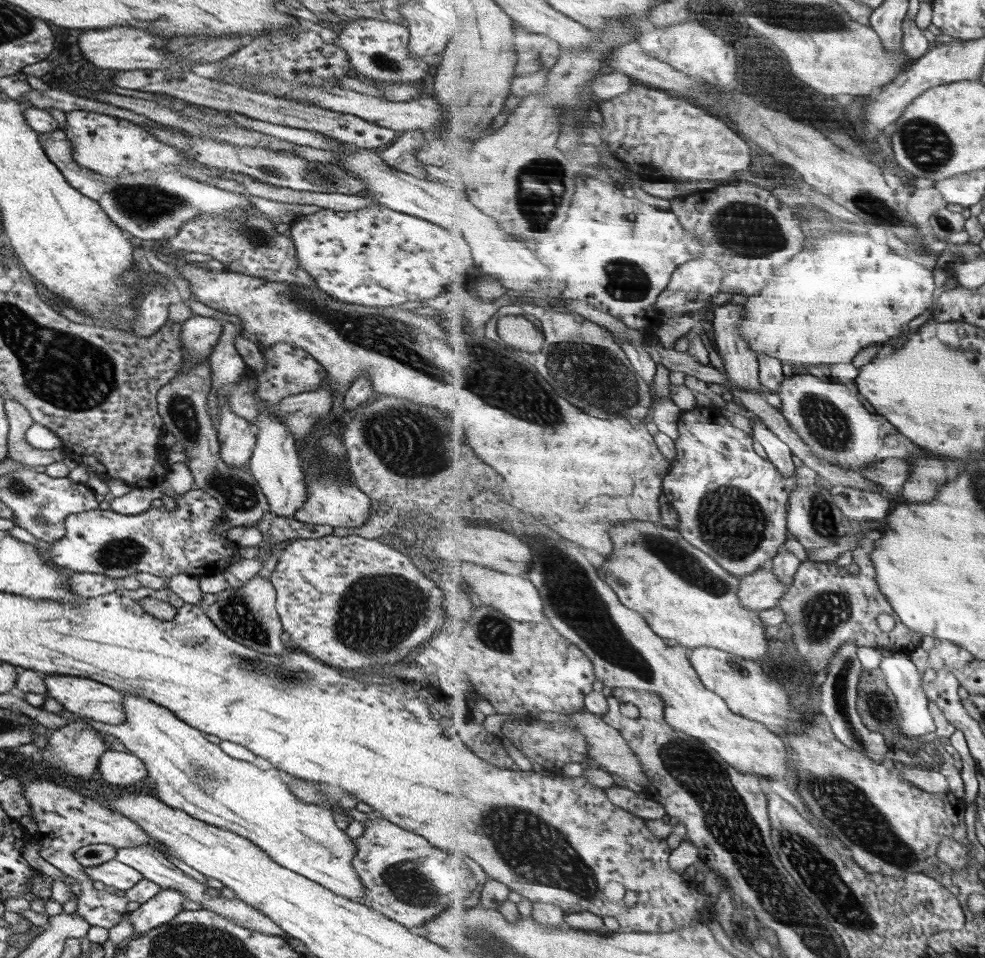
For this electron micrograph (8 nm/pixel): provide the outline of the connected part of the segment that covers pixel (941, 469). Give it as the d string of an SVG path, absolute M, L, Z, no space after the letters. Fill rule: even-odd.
M915 458L909 461L910 479L903 487L902 497L908 503L931 502L947 482L947 466L937 458Z

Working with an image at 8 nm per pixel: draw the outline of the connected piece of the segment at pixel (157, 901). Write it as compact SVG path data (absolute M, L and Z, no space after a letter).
M160 889L137 909L128 912L135 936L169 922L182 910L184 900L186 898L180 890Z

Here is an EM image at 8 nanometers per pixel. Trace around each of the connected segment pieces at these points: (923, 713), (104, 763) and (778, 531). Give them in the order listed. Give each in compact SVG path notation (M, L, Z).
M892 652L881 660L883 672L891 690L899 698L903 714L903 734L923 736L935 732L935 722L929 710L929 697L923 690L923 675L906 652Z
M110 748L99 757L96 769L110 787L125 788L146 776L146 768L139 758Z
M702 408L685 411L679 421L679 432L678 455L663 484L665 498L669 498L670 505L677 510L680 521L677 529L695 548L703 550L740 578L766 568L789 537L789 497L797 489L798 476L786 477L775 463L759 456L753 448L754 437L733 426L725 415L714 416Z

